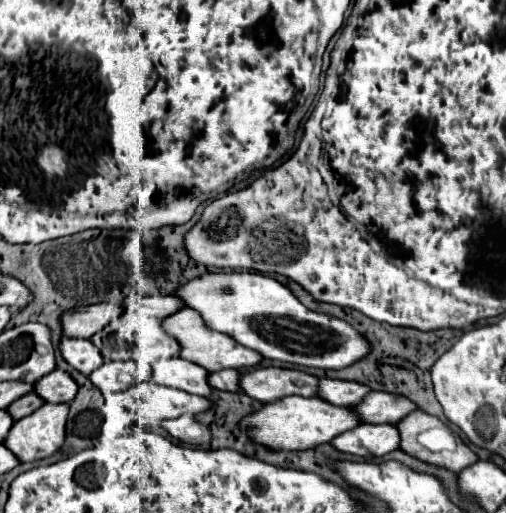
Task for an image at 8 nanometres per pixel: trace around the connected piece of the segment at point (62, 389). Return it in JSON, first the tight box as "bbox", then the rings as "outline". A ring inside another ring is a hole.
{"bbox":[34,370,78,404],"outline":[[[54,370],[50,374],[46,374],[42,380],[38,380],[34,384],[34,392],[44,400],[44,402],[52,402],[52,404],[58,404],[58,402],[72,402],[76,392],[78,392],[78,386],[76,382],[70,378],[68,372],[62,372],[62,370]]]}

